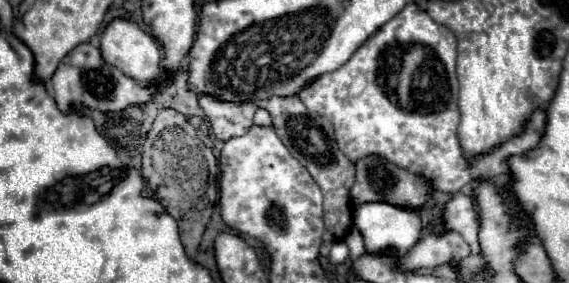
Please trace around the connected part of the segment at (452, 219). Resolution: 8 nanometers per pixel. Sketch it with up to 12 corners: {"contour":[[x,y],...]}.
{"contour":[[457,194],[445,206],[445,228],[479,254],[475,200]]}

